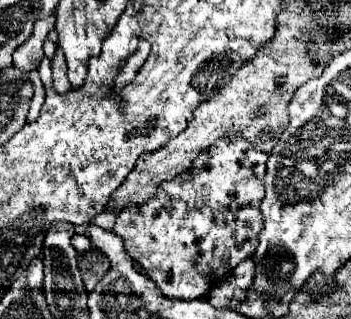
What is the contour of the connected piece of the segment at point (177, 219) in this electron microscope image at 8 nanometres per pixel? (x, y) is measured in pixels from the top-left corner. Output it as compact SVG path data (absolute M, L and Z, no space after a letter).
M230 136L230 140L218 140L218 144L214 148L210 148L210 152L202 152L202 156L198 156L198 160L194 160L194 164L192 164L192 168L188 172L184 172L182 176L176 176L170 182L162 182L162 186L158 188L158 194L154 198L150 198L146 204L142 204L142 206L128 206L128 208L124 208L118 214L114 232L124 240L124 248L130 254L130 258L144 268L144 272L146 272L146 276L150 280L158 282L158 288L164 292L164 296L178 298L178 300L196 300L196 298L202 298L202 296L208 294L208 290L216 282L220 282L240 262L244 262L246 258L250 258L254 254L254 244L258 244L258 232L262 230L262 214L258 212L258 208L260 208L260 202L262 202L262 196L264 196L264 184L262 184L262 180L264 180L264 172L266 172L266 160L268 160L268 154L252 150L246 144L246 140L242 140L242 136Z

